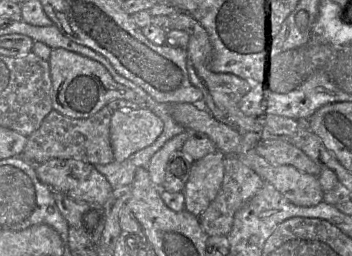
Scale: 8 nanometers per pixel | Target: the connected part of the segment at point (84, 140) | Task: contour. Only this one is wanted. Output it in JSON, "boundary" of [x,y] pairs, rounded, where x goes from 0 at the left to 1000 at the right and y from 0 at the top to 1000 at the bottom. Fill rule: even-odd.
{"boundary":[[[295,414],[250,461],[199,461],[148,430],[114,496],[77,535],[60,613],[94,645],[142,621],[213,621],[261,645],[313,641],[324,629],[313,551],[313,477],[321,430]]]}

